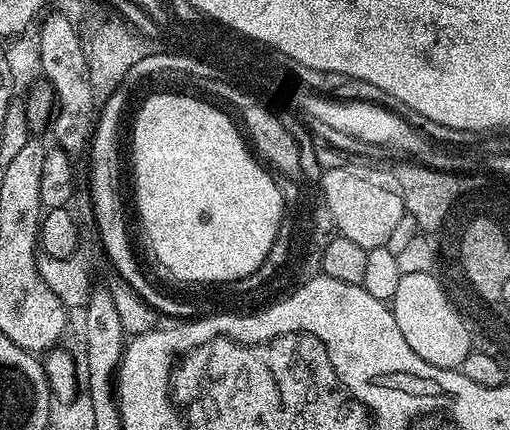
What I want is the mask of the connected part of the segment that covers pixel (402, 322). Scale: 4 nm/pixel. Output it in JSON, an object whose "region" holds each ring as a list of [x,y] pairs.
{"region":[[[403,274],[392,300],[392,309],[400,336],[408,340],[408,348],[412,348],[420,360],[428,360],[428,364],[445,370],[461,367],[464,356],[472,349],[468,328],[464,328],[462,319],[456,316],[445,288],[434,274]]]}

